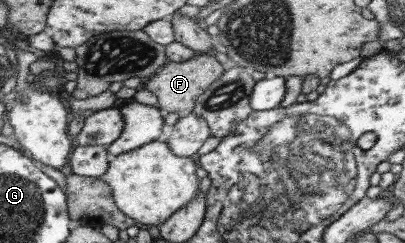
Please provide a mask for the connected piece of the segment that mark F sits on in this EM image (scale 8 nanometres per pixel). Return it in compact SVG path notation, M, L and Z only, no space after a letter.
M196 53L192 58L181 62L166 62L155 74L143 80L141 87L153 93L161 112L193 111L197 97L224 72L213 53Z

